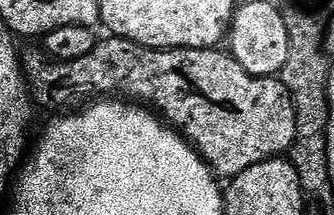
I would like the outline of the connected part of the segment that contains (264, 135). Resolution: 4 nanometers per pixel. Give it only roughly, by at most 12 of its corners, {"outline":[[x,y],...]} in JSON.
{"outline":[[110,35],[75,61],[21,54],[46,105],[121,95],[219,178],[289,154],[277,76],[213,49]]}

